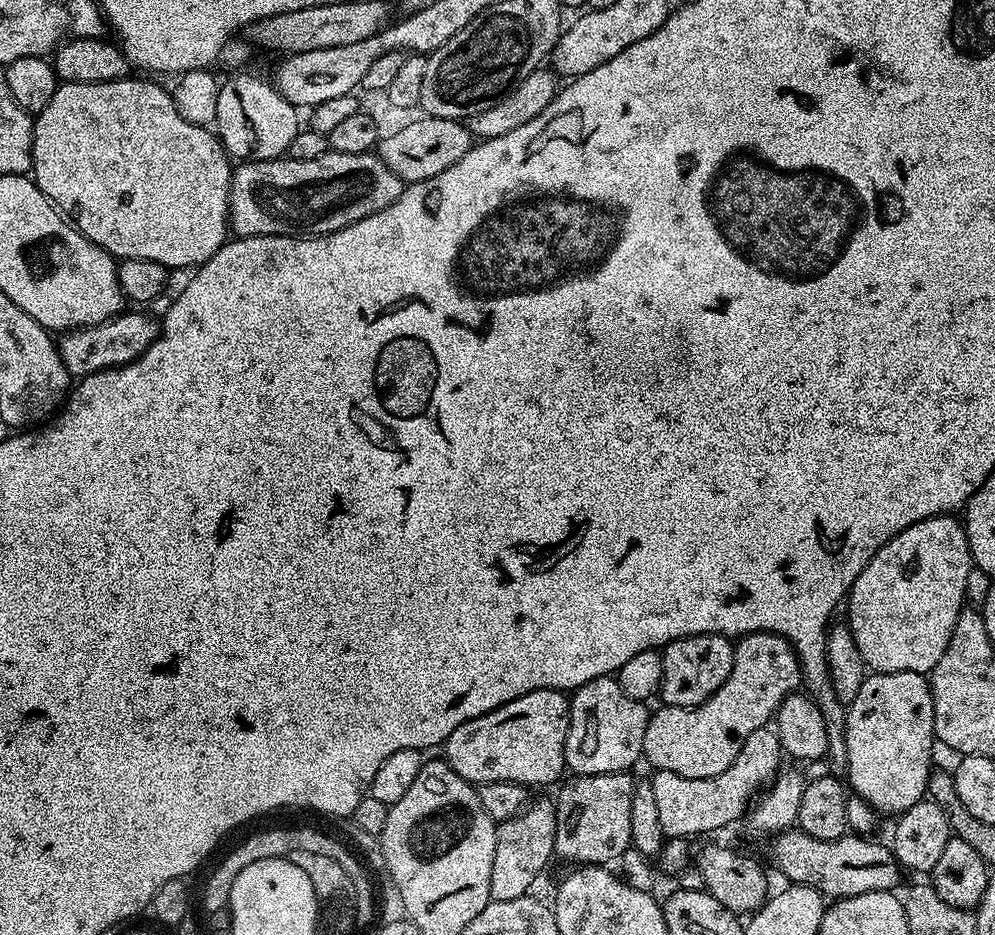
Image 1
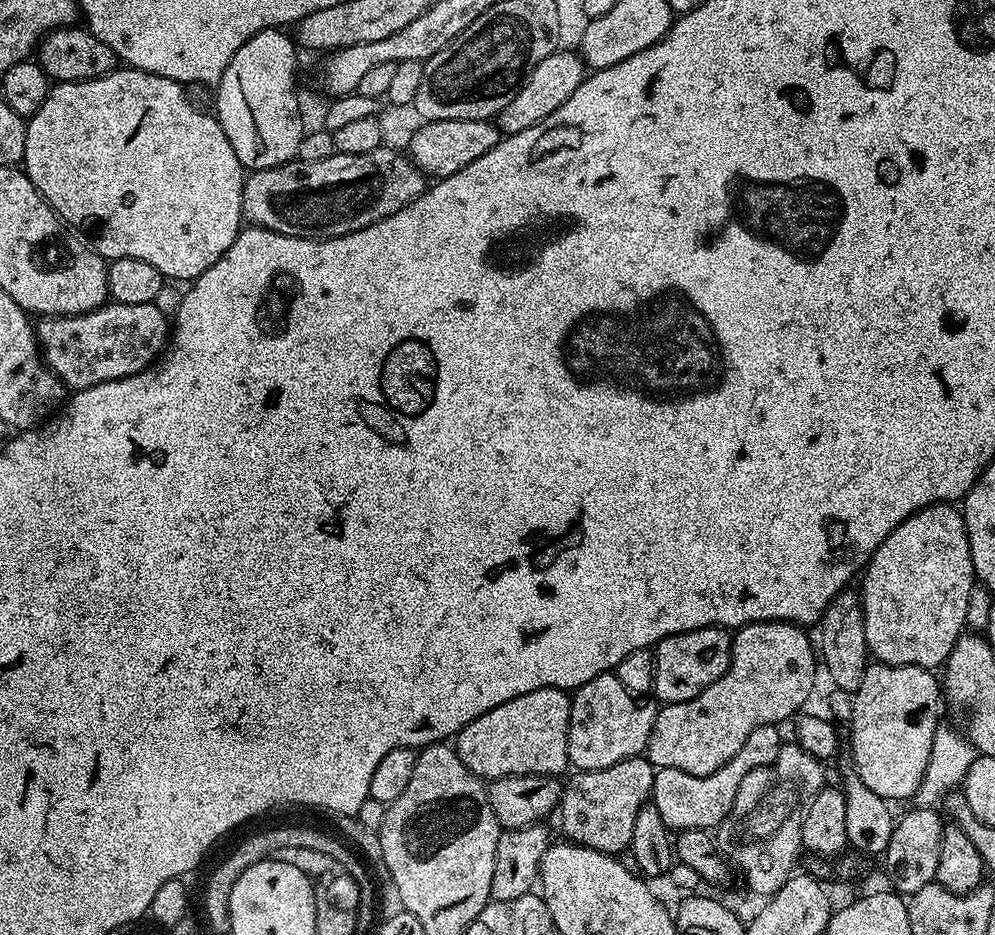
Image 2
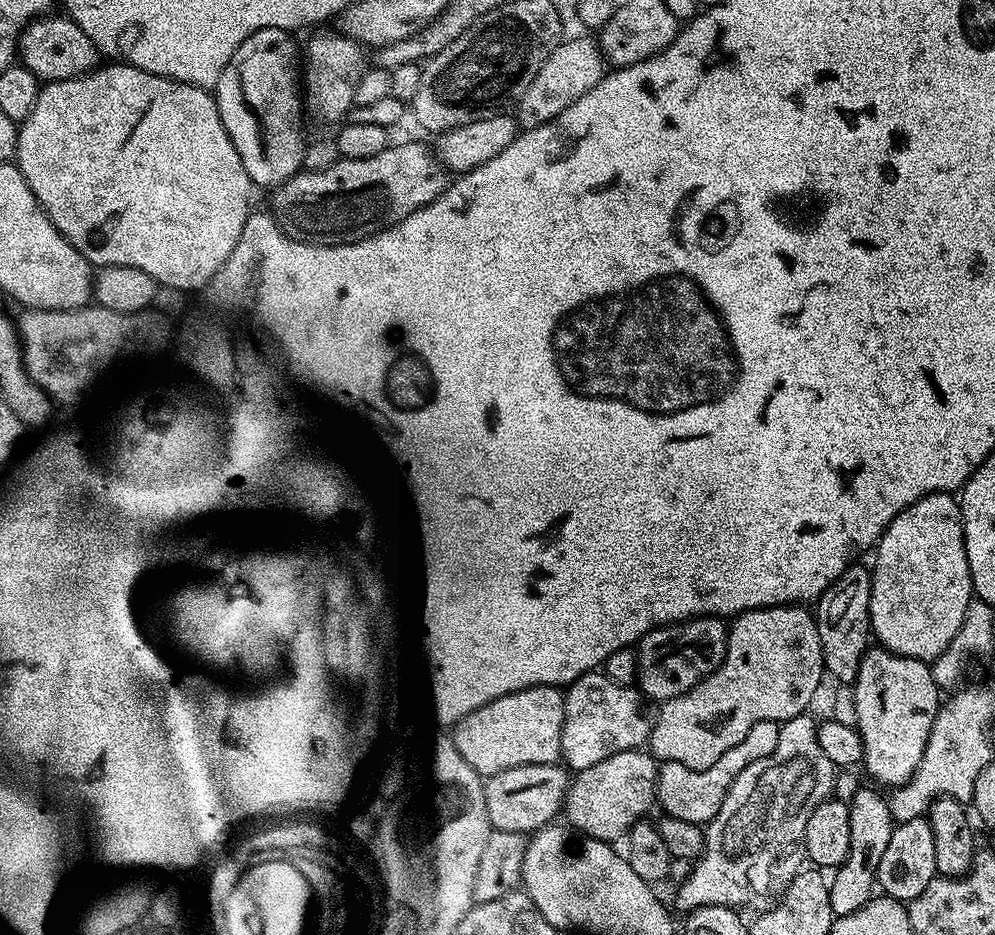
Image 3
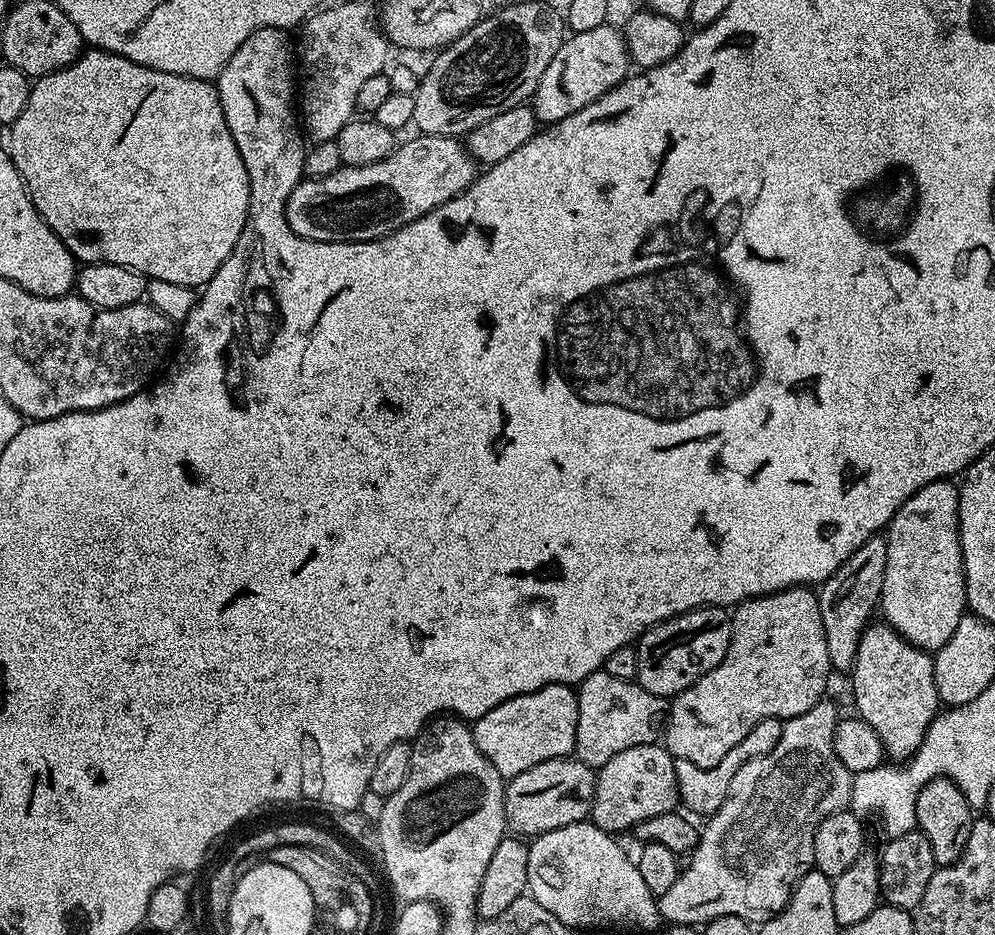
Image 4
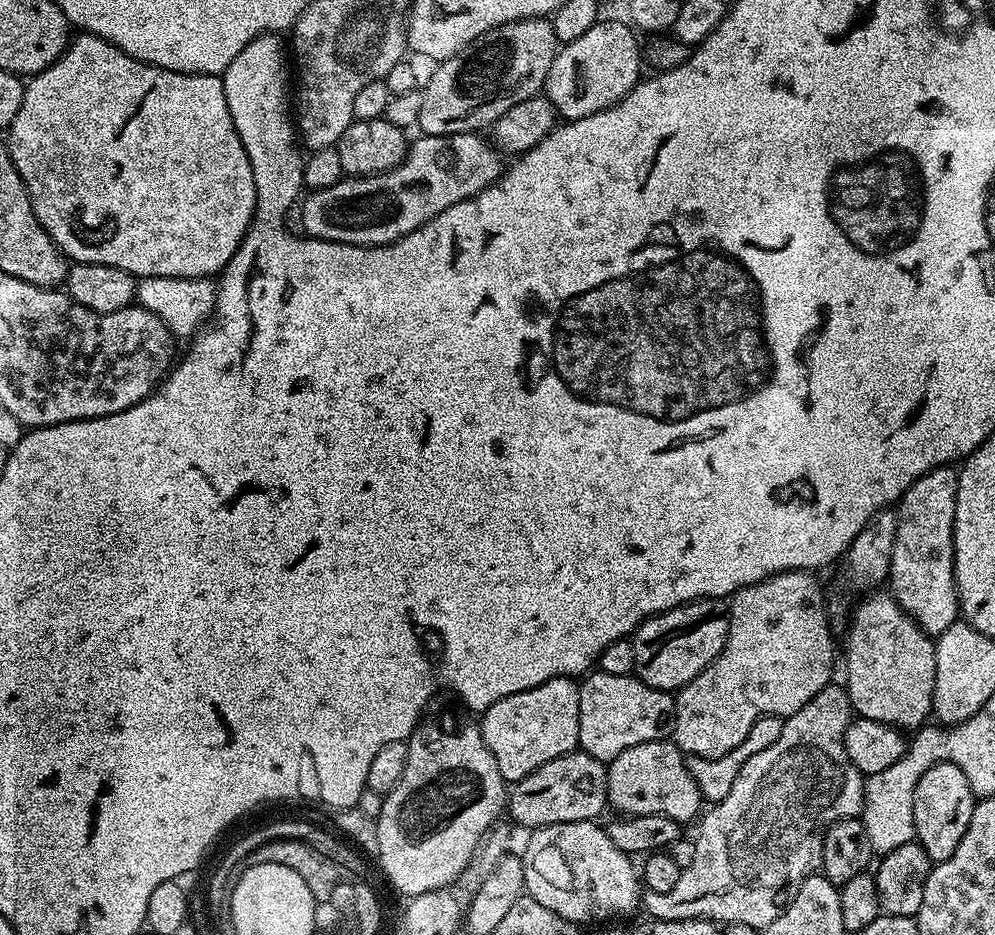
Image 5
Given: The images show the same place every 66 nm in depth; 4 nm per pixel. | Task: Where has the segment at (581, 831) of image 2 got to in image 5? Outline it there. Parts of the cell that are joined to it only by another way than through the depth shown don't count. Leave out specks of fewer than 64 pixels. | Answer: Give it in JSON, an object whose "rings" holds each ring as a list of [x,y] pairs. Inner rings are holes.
{"rings":[[[668,738],[622,750],[622,754],[607,765],[609,805],[626,816],[662,814],[681,822],[695,821],[702,812],[702,797],[690,770],[684,765],[684,757],[685,753]]]}

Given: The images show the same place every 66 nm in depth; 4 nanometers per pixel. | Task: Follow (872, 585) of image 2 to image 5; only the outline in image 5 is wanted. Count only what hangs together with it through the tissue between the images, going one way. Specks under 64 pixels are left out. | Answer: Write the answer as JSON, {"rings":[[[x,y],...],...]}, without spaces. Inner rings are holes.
{"rings":[[[945,466],[942,468],[935,468],[926,474],[922,474],[922,478],[918,478],[911,486],[905,490],[904,495],[898,501],[898,511],[896,512],[896,533],[894,534],[894,554],[890,558],[890,570],[888,571],[887,583],[892,584],[890,587],[890,594],[896,600],[896,605],[905,612],[906,615],[911,616],[913,620],[919,624],[920,629],[930,637],[940,636],[948,629],[952,623],[958,618],[960,611],[960,603],[956,597],[956,583],[954,582],[954,506],[956,505],[956,495],[958,494],[958,472],[955,467]]]}

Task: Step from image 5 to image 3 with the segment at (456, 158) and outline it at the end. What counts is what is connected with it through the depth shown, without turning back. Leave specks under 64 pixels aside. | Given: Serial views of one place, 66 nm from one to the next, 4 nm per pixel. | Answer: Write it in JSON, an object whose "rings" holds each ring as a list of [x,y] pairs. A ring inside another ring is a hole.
{"rings":[[[393,143],[382,150],[382,154],[373,154],[371,158],[341,158],[334,162],[334,166],[326,166],[317,172],[295,172],[289,180],[277,187],[280,189],[272,196],[271,211],[289,233],[304,238],[319,238],[324,242],[351,242],[373,236],[383,228],[402,222],[402,218],[414,214],[414,210],[434,202],[434,198],[438,198],[448,188],[450,172],[439,155],[429,145],[428,148],[424,144]]]}

